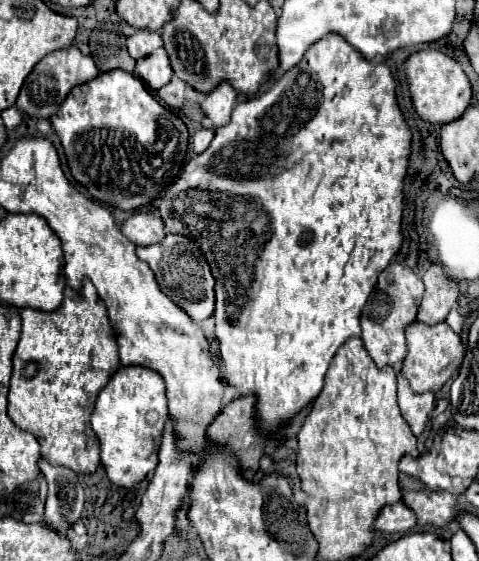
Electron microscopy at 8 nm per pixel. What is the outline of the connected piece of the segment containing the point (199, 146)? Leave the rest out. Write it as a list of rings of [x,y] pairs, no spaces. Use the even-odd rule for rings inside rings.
[[[202,128],[202,130],[198,130],[198,132],[194,134],[192,142],[190,142],[192,152],[196,152],[196,154],[204,152],[204,150],[210,146],[212,138],[214,138],[214,128]]]

